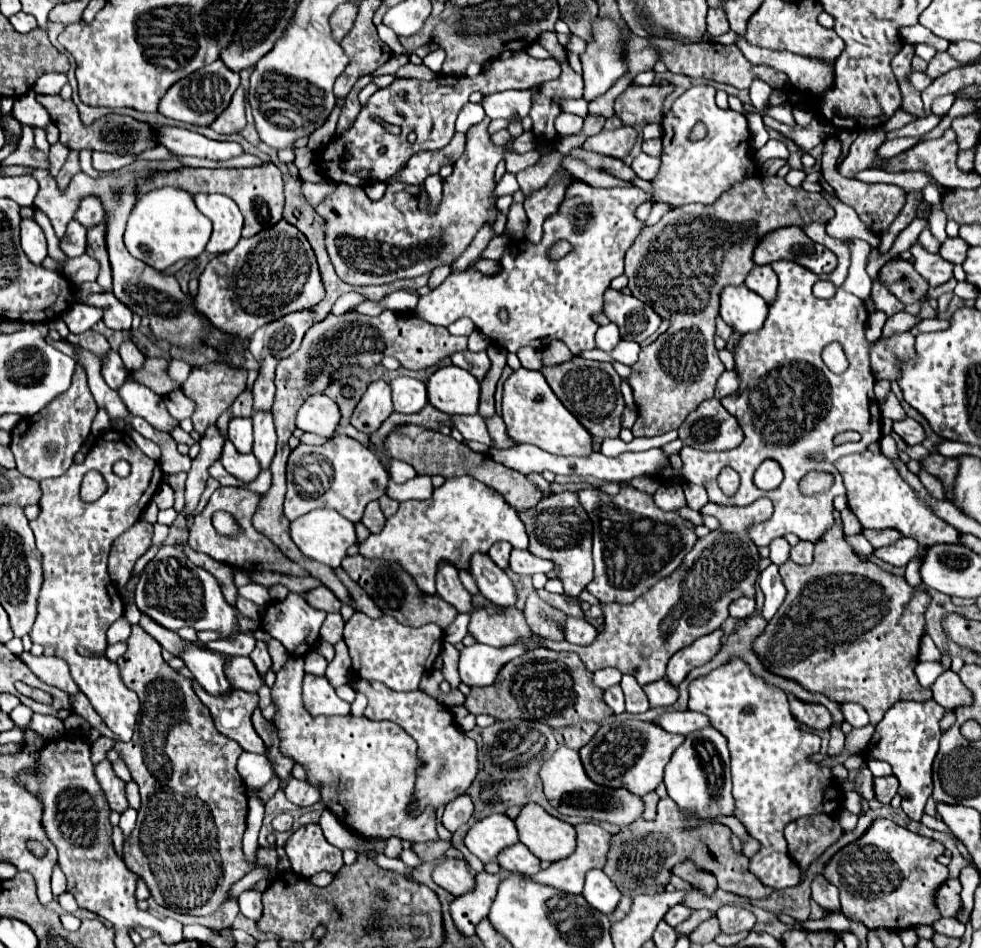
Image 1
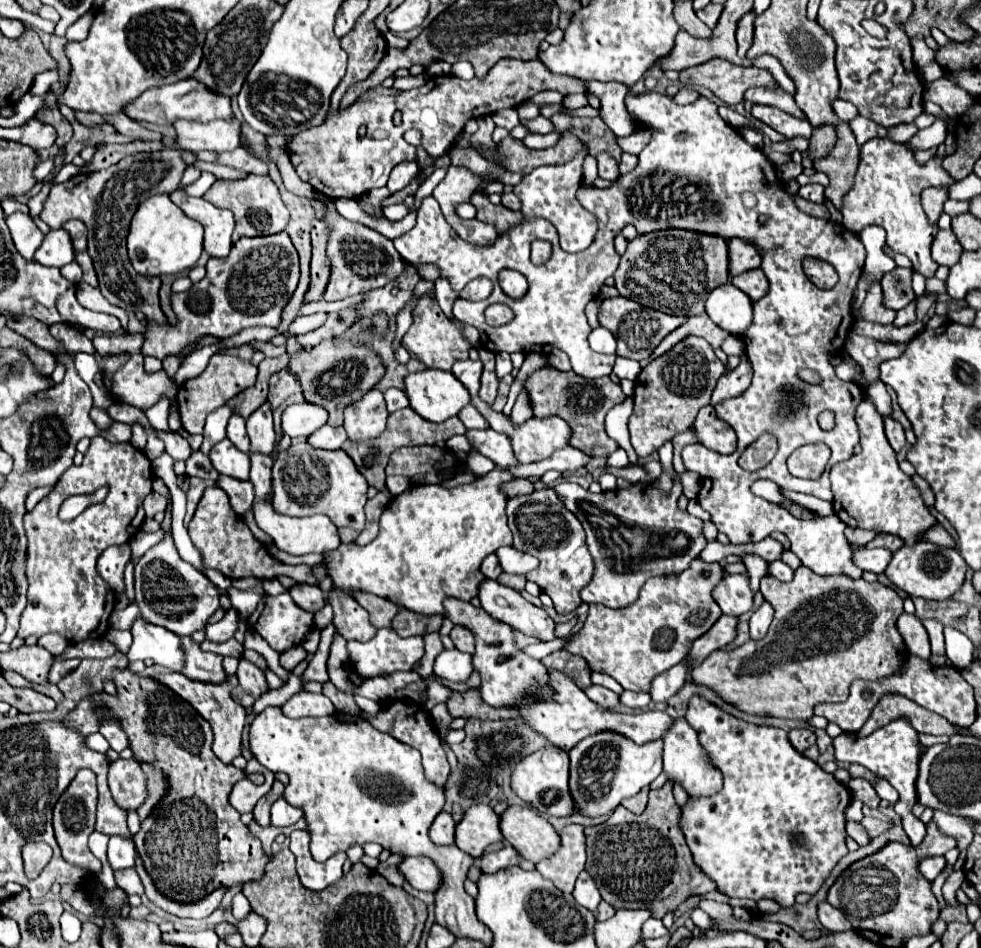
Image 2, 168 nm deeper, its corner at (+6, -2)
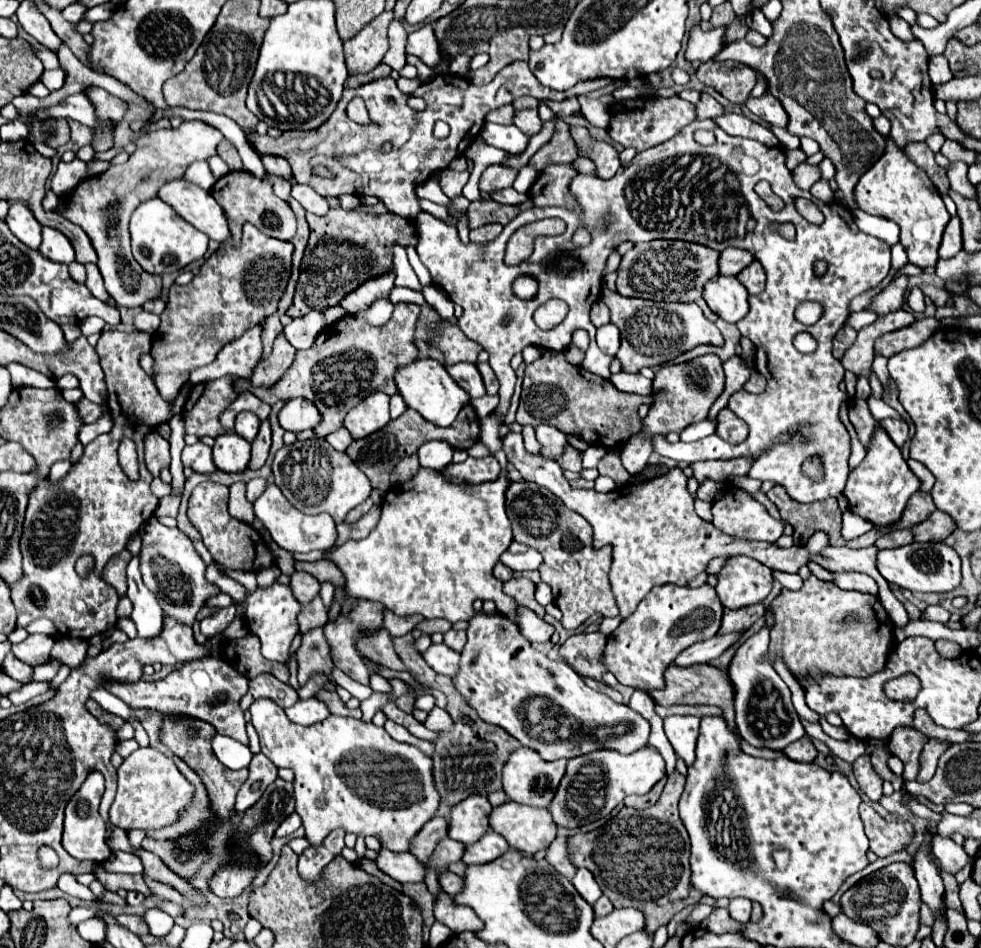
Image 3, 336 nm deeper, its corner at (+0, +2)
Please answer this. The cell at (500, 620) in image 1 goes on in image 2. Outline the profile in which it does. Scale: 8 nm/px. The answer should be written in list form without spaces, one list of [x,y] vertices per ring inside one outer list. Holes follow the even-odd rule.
[[[455,626],[455,628],[451,630],[449,636],[451,636],[451,640],[453,640],[453,644],[455,644],[457,650],[467,652],[467,654],[473,654],[475,640],[473,640],[473,634],[469,634],[467,628],[463,628],[463,626]]]

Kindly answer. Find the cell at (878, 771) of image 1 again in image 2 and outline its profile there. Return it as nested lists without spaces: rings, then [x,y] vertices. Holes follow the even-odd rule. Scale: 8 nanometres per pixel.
[[[879,778],[879,780],[877,780],[877,784],[875,784],[875,790],[877,790],[879,798],[887,800],[889,804],[897,802],[897,798],[899,798],[899,794],[897,794],[897,792],[891,788],[891,784],[889,784],[887,780],[883,780],[883,778]]]

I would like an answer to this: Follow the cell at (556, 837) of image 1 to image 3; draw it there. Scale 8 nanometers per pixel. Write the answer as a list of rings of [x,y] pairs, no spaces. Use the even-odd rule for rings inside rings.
[[[505,802],[493,808],[489,822],[511,848],[523,850],[531,856],[545,850],[557,836],[557,824],[553,822],[549,810],[517,802]]]

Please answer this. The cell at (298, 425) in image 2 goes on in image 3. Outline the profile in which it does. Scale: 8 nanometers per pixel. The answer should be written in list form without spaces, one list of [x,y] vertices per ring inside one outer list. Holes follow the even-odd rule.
[[[293,398],[287,400],[287,404],[279,412],[279,424],[289,432],[301,432],[301,430],[313,430],[321,422],[321,414],[317,406],[307,398]]]

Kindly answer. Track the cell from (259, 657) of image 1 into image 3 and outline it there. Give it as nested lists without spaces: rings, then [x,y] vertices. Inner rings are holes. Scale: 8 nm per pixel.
[[[263,672],[263,674],[251,678],[249,690],[241,698],[239,704],[241,704],[243,710],[247,710],[259,698],[269,698],[269,700],[277,702],[277,706],[281,706],[281,708],[289,708],[289,706],[293,706],[299,700],[297,698],[297,690],[293,690],[289,684],[277,680],[269,672]]]

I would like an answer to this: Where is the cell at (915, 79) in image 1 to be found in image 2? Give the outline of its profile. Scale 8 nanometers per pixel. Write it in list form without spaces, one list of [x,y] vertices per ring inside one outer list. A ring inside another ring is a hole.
[[[931,62],[931,64],[927,64],[927,66],[921,68],[921,76],[923,76],[925,84],[931,84],[933,80],[937,80],[937,78],[943,76],[943,68],[937,62]]]

